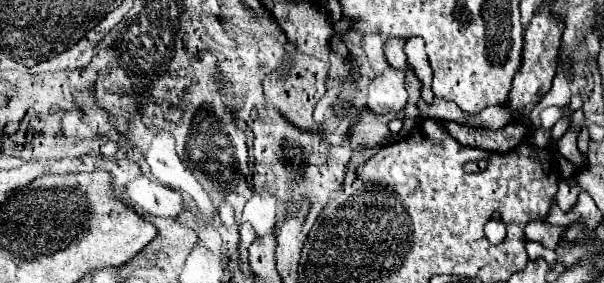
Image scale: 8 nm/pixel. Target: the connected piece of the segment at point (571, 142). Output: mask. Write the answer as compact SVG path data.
M566 131L564 137L558 141L558 151L560 151L560 155L564 155L564 157L576 167L581 167L586 163L586 160L578 160L577 139L578 133Z

